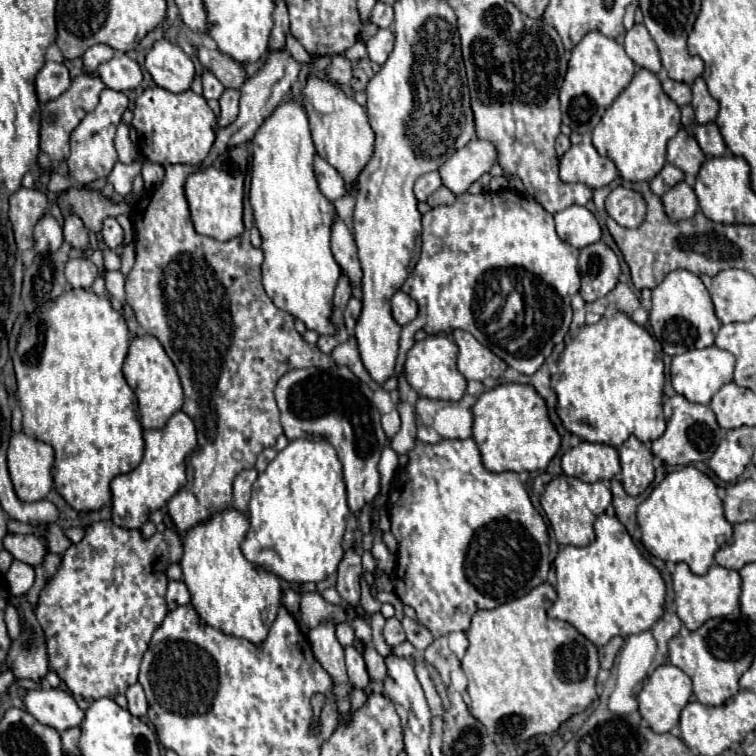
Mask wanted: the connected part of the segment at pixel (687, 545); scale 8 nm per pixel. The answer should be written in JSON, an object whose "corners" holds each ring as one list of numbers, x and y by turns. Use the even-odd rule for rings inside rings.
{"corners":[[692,465,668,473,664,481,654,487,650,497,638,507,638,525,642,529,642,543,652,555,672,563,684,561,696,575,704,575,710,569,714,553,721,547,718,542,725,537,726,543,733,534,714,481]]}

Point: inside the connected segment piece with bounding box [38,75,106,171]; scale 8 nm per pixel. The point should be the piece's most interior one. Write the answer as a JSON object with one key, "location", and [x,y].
{"location":[59,117]}

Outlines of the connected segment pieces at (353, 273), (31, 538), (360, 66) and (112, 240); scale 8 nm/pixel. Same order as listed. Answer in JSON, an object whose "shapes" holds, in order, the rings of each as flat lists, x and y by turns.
{"shapes":[[[336,217,334,223,332,223,330,245,332,245,334,259,338,261,342,271,350,277,352,285,358,285,360,279,362,279,362,269,360,269,360,261,358,261,358,249,356,249,352,233,348,231,348,227,344,225,344,221,340,217]],[[12,535,4,537,4,549,8,549,14,559,28,563,30,567,38,567,44,563,48,553,48,541,38,535]],[[362,59,354,63,354,77,352,77,352,89,354,91,366,91,368,81,378,73,378,65,372,63,370,59]],[[108,217,102,225,102,237,106,241,106,245,110,249,118,249,122,245,122,239,124,239,124,231,120,227,120,223,114,219,114,217]]]}

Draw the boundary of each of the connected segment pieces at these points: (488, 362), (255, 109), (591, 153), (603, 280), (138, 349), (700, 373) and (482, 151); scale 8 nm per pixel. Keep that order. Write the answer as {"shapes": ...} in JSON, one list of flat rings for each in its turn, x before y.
{"shapes":[[[456,329,454,341,458,345,458,371,468,381,484,381,486,377,498,379,506,371,506,363,496,357,488,347,480,345,468,331]],[[286,49,284,51,272,51,272,53,268,53,266,65,256,75,252,75,244,83,244,87,240,89,240,113,238,113,238,117,236,117,234,123,230,123,228,127,224,127,224,129,218,131,216,143,214,143,208,159,204,161,204,165,210,165,216,155,220,155,222,151,226,151,226,147,250,141,256,135,258,127,262,125,262,119,266,119,266,115,270,115,270,111,274,111,274,107,290,91,290,85,296,81,298,71,300,71,300,63,294,61]],[[590,141,572,145,560,159,560,179,566,183,584,183,592,189,616,179,618,169,610,157,602,157]],[[598,241,580,249,578,269,582,277,580,295,590,303,614,289,620,275,620,261,606,243]],[[144,335,134,337,128,349,128,357,124,361,124,377,138,399,138,413,140,413,140,425,144,429,162,429,168,419,182,409,182,385,176,373,176,367,164,353,164,347,158,343,158,339]],[[716,345,676,355,670,365,670,379,676,393,684,395,692,403,704,403,704,405,710,403,710,399,722,385,732,381,732,373,734,373,734,355,718,349]],[[472,139,466,147,458,149,446,163,438,169,442,185,454,195,466,193,468,187,496,163,496,149,490,141]]]}

